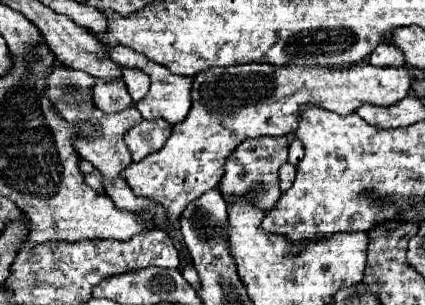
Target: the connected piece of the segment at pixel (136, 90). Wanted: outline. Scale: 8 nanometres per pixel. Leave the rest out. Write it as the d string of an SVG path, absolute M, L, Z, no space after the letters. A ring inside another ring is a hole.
M128 68L122 70L122 76L124 76L126 88L128 88L132 100L134 100L134 102L142 100L142 98L146 96L146 92L148 92L150 78L148 78L144 72L140 72L140 70L128 70Z

